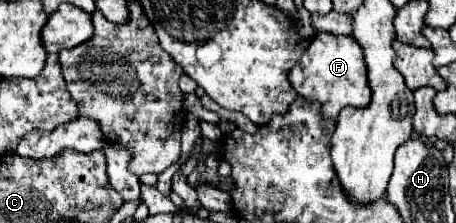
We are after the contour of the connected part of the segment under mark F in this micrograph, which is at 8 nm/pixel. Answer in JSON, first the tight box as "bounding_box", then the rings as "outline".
{"bounding_box":[290,31,370,119],"outline":[[[326,31],[316,33],[302,59],[290,71],[292,87],[304,99],[316,99],[322,103],[322,115],[336,119],[346,105],[366,107],[370,103],[370,85],[366,79],[366,63],[362,47],[350,35],[330,35]]]}

